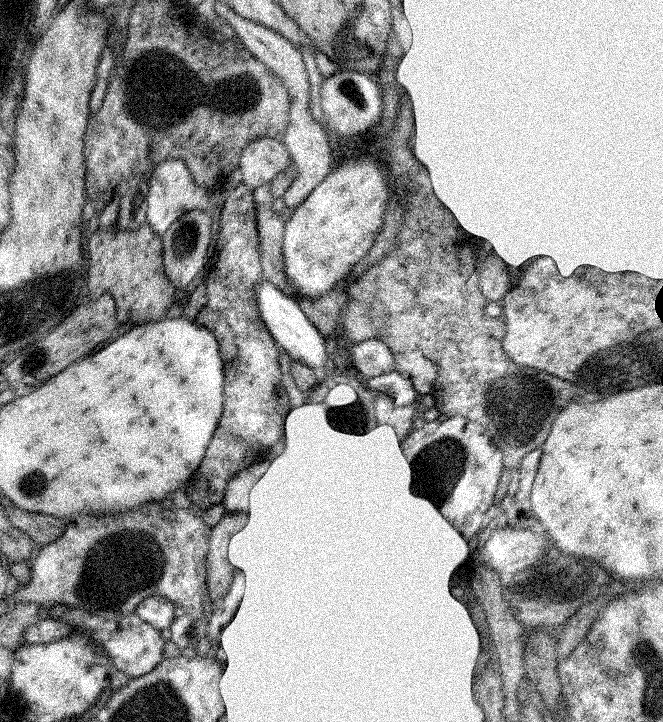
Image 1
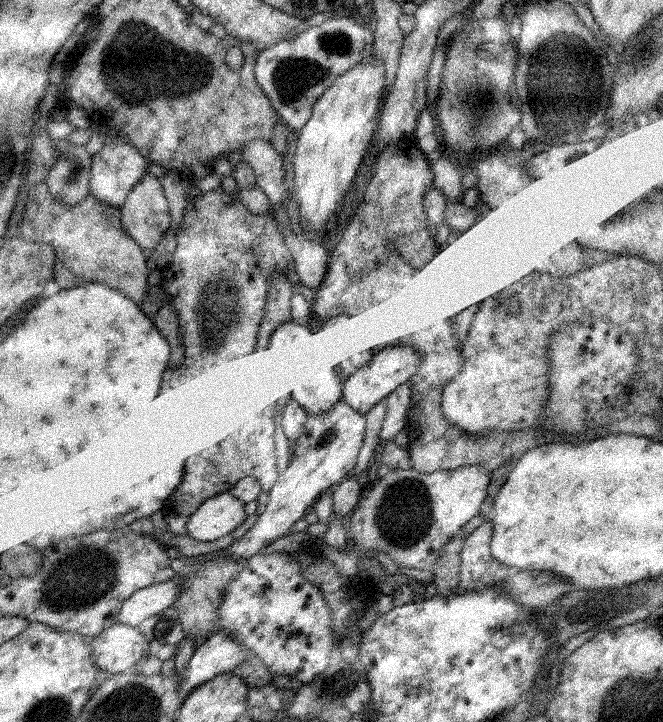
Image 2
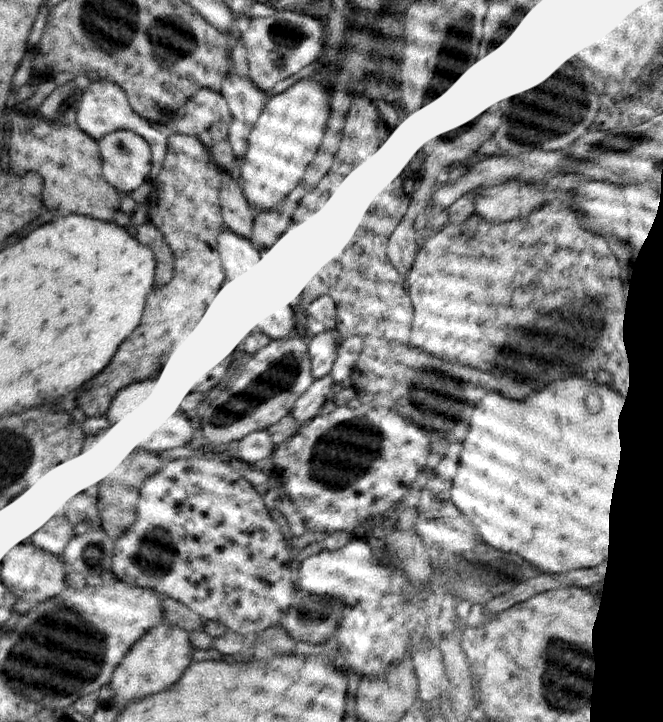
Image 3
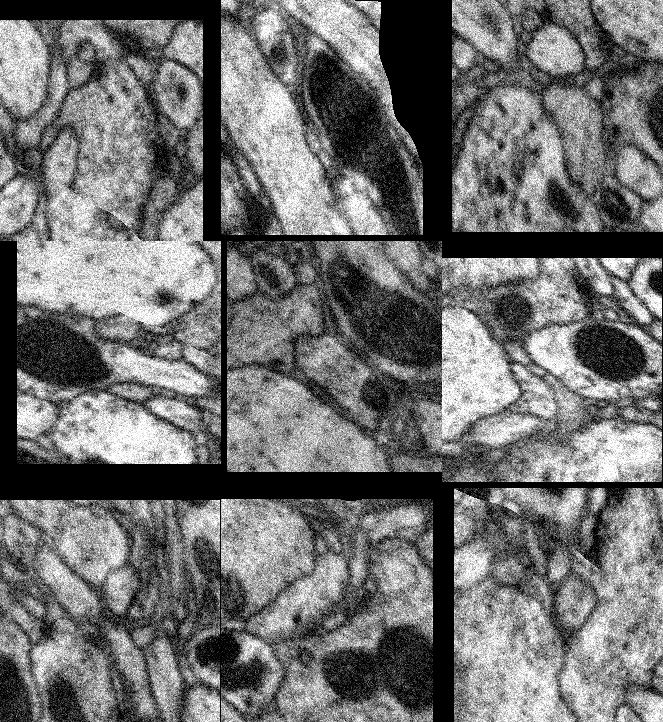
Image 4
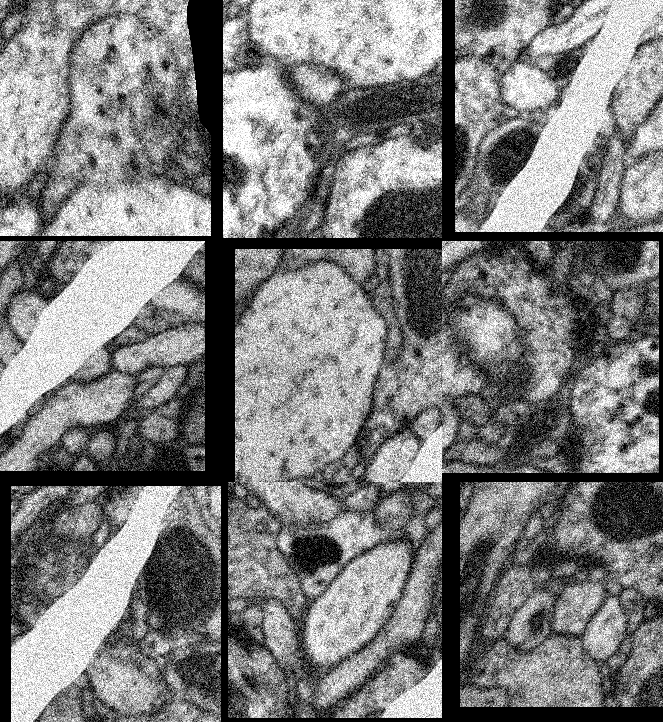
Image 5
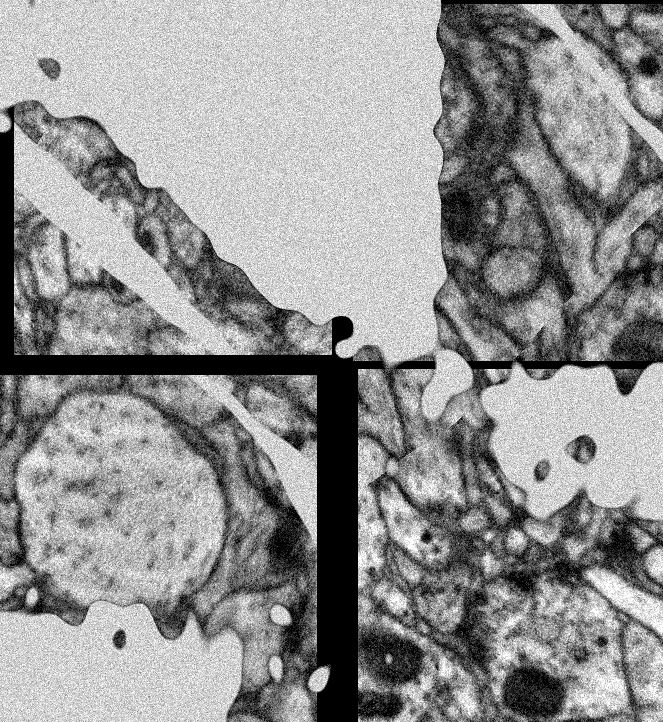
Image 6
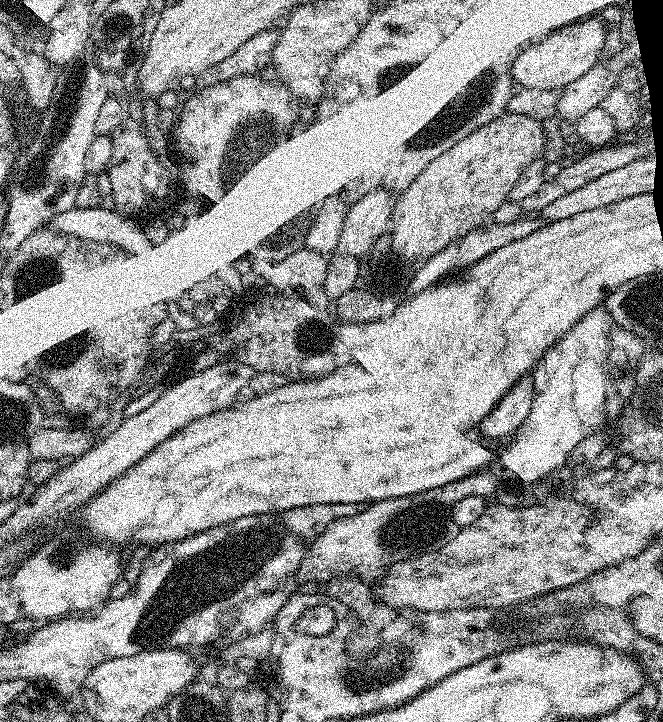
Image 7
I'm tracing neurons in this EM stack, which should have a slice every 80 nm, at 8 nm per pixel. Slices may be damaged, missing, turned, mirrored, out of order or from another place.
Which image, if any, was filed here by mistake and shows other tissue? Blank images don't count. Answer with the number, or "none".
7

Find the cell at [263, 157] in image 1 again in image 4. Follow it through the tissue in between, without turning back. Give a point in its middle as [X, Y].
[72, 31]

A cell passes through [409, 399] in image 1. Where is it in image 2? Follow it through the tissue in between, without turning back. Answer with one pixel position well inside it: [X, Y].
[393, 367]

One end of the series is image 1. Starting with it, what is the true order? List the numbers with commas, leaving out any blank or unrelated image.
1, 3, 4, 2, 5, 6

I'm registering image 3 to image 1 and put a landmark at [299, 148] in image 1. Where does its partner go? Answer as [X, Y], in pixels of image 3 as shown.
[230, 93]

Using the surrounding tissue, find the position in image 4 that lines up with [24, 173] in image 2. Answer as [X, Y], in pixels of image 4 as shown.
[317, 282]

